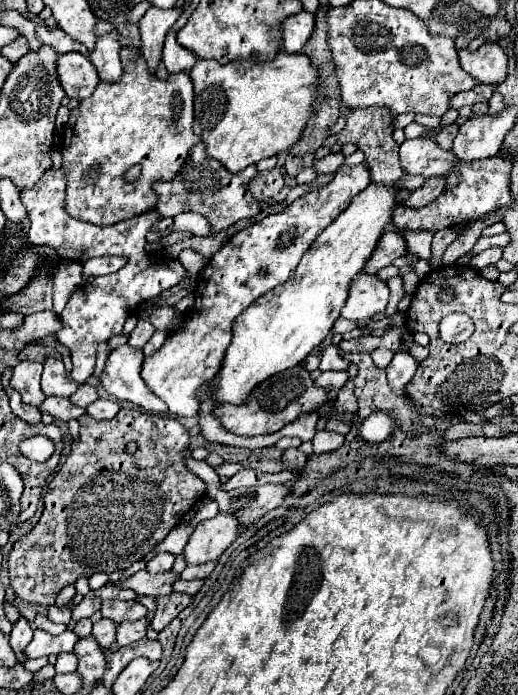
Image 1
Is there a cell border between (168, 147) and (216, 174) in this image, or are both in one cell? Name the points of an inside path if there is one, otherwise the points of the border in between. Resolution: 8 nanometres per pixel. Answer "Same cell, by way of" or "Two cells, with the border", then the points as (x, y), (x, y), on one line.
Two cells, with the border (154, 209), (158, 196), (152, 189), (152, 185), (158, 181), (169, 181), (175, 178), (183, 167), (185, 160), (187, 160), (191, 148), (200, 141)

